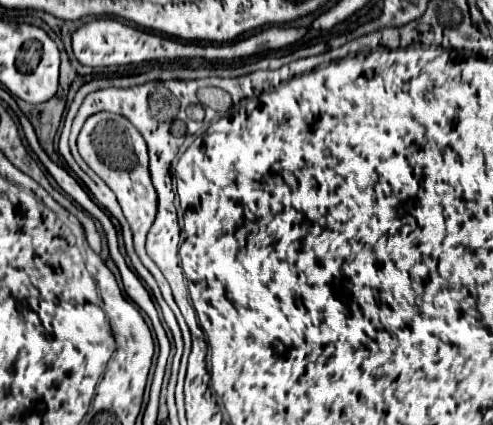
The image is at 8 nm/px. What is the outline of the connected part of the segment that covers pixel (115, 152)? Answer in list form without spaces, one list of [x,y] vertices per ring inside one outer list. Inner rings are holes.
[[[99,112],[93,114],[77,140],[79,146],[79,154],[83,156],[83,160],[87,162],[87,166],[99,174],[99,178],[115,192],[125,218],[131,224],[133,230],[133,242],[135,242],[135,252],[139,254],[141,262],[147,266],[147,270],[153,274],[153,278],[157,280],[163,298],[167,298],[167,302],[173,302],[171,298],[171,288],[165,280],[165,276],[161,274],[161,270],[155,266],[155,262],[147,256],[145,252],[145,238],[149,228],[155,222],[155,214],[157,214],[157,192],[153,190],[151,184],[151,176],[149,176],[149,156],[147,156],[147,144],[143,140],[143,136],[131,126],[131,122],[119,114],[111,114],[111,112]]]

